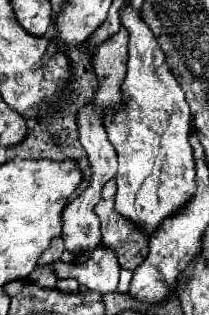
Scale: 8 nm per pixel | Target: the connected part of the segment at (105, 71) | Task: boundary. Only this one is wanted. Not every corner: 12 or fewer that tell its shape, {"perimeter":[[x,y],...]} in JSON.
{"perimeter":[[127,30],[103,42],[91,68],[93,102],[117,106],[127,62]]}

